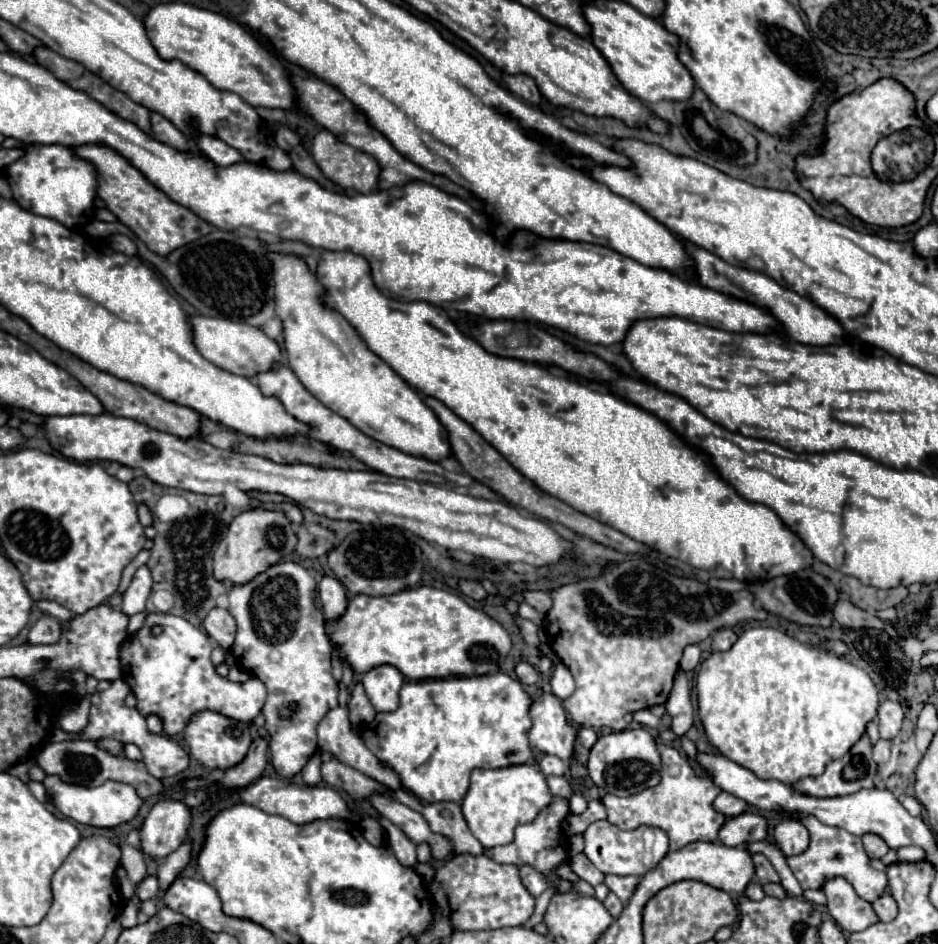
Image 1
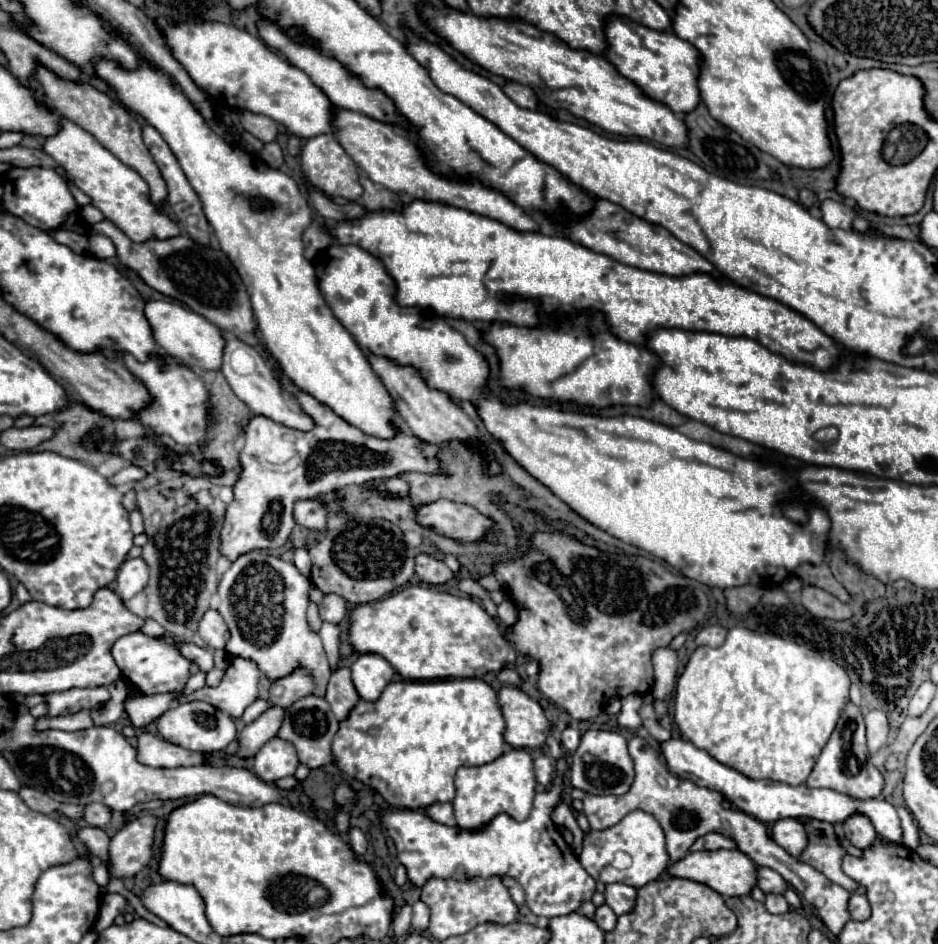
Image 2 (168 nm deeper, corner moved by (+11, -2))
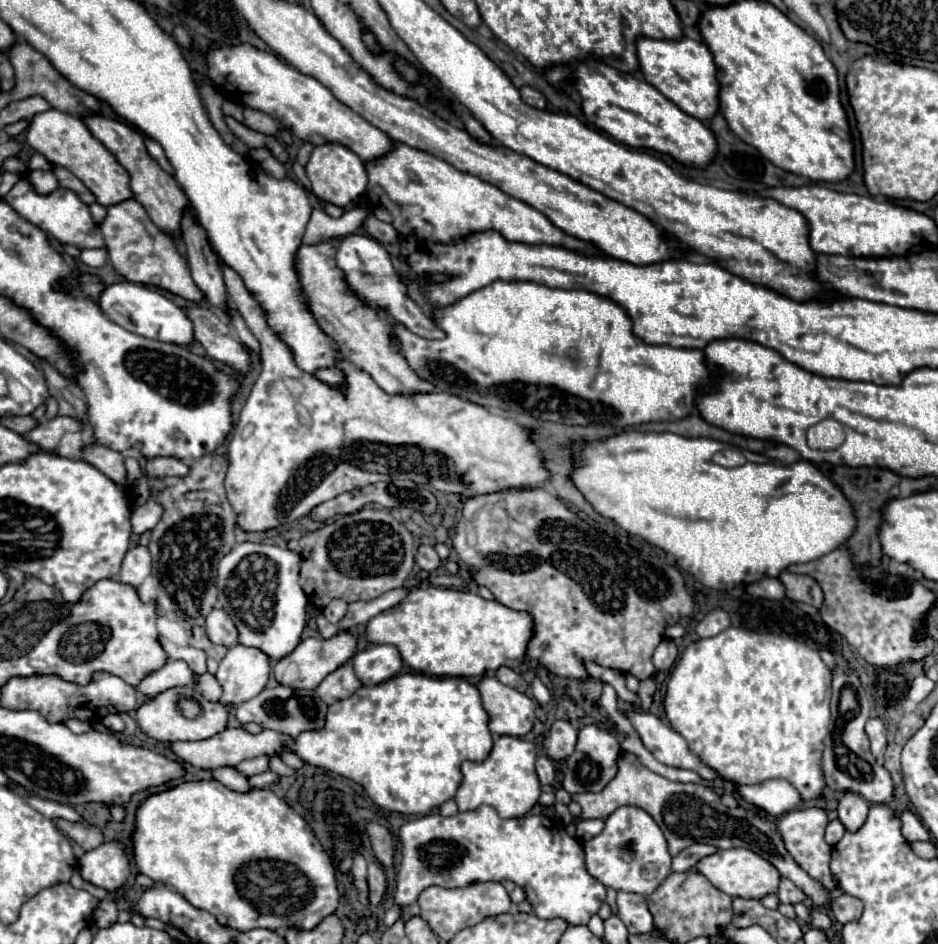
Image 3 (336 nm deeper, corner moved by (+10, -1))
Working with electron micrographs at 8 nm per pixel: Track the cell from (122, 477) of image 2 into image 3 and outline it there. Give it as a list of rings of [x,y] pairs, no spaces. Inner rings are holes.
[[[152,458],[146,464],[146,474],[154,476],[186,476],[190,466],[178,458]]]

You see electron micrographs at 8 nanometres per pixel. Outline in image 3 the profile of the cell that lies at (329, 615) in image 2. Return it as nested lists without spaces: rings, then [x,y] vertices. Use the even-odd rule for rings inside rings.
[[[332,600],[332,602],[322,610],[322,614],[328,618],[328,622],[338,624],[338,622],[344,618],[346,608],[348,608],[348,604],[346,604],[344,600]]]

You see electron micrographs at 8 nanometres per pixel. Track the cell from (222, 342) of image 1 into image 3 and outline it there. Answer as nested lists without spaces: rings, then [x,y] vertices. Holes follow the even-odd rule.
[[[116,282],[108,284],[98,298],[98,306],[106,318],[120,324],[124,330],[140,334],[144,338],[154,338],[160,342],[174,342],[174,344],[190,344],[194,342],[190,320],[186,318],[184,310],[176,306],[172,300],[164,298],[160,292],[146,288],[144,284],[134,282]]]

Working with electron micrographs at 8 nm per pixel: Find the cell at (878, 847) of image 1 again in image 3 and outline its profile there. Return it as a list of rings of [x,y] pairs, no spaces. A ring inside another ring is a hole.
[[[844,792],[842,800],[838,802],[838,818],[844,824],[846,830],[858,830],[858,826],[862,826],[862,822],[866,820],[870,804],[854,794],[854,792]]]

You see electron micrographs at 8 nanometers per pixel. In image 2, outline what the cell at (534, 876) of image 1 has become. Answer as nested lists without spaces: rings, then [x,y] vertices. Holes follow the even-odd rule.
[[[503,877],[503,885],[509,889],[509,893],[511,893],[511,897],[513,897],[513,901],[517,905],[523,905],[525,903],[525,891],[519,885],[519,881],[515,881],[513,877]]]

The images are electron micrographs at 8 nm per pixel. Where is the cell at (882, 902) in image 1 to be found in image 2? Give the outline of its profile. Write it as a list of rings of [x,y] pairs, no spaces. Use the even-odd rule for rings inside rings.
[[[853,893],[851,895],[849,911],[851,911],[853,921],[865,921],[865,919],[871,917],[871,907],[869,907],[869,901],[863,893]]]

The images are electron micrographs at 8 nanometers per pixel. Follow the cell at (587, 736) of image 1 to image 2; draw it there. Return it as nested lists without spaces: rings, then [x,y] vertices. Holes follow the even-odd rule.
[[[567,727],[561,735],[561,745],[567,753],[575,753],[575,749],[579,747],[579,741],[581,741],[581,733],[573,727]]]

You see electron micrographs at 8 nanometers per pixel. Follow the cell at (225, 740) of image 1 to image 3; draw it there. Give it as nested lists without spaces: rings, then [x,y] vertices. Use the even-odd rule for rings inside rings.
[[[184,686],[184,688],[168,688],[160,692],[158,696],[146,700],[136,710],[136,722],[142,728],[144,734],[150,738],[162,740],[162,742],[178,742],[178,740],[202,740],[210,738],[210,734],[218,734],[218,730],[226,728],[228,712],[220,702],[208,702],[196,688]],[[178,700],[194,700],[200,706],[200,714],[194,718],[186,718],[182,708],[178,708]]]

